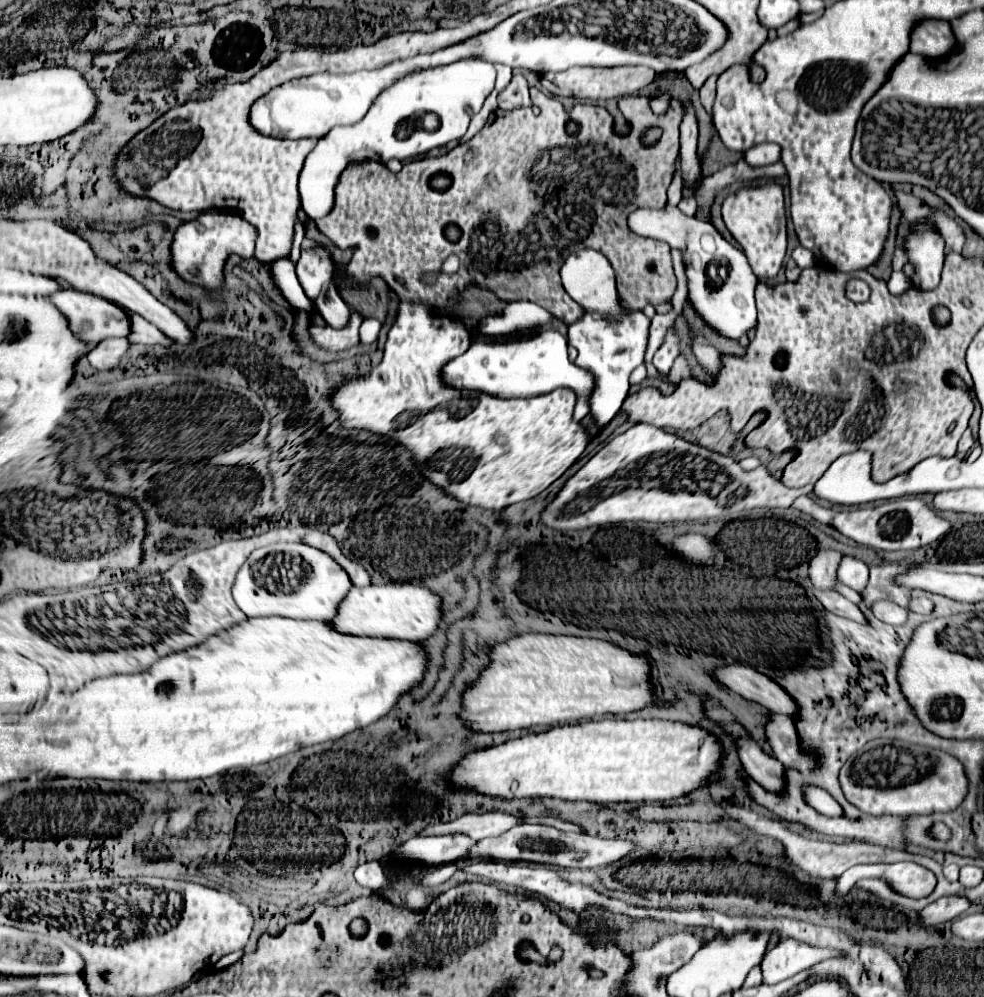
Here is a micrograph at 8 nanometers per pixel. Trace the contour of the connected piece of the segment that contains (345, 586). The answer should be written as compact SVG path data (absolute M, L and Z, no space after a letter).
M307 546L307 552L303 550L303 566L311 568L311 574L301 580L299 588L293 594L285 594L285 592L269 592L265 586L261 586L257 582L257 574L255 574L255 564L251 562L263 562L265 554L255 554L251 556L251 560L247 560L239 574L237 574L237 582L233 586L233 598L237 602L237 606L247 614L247 616L289 616L289 618L313 618L313 620L331 620L333 614L337 614L339 610L339 602L351 592L353 582L349 578L349 574L327 554L323 554L323 550L315 550L311 546Z

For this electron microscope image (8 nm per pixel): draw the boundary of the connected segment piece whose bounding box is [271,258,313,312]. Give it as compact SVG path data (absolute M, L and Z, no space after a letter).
M289 258L273 262L271 272L273 272L273 278L275 278L277 286L281 288L283 296L287 298L287 302L291 304L293 310L313 312L313 302L305 296L301 284L297 280L297 274L295 274L295 264Z

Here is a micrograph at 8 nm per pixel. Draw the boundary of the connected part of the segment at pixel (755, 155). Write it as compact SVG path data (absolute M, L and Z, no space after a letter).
M759 144L745 152L745 160L751 166L767 166L779 160L779 152L781 148L777 144Z

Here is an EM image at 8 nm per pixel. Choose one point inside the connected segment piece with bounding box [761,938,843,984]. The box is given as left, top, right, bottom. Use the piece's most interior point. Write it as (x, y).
(789, 956)

